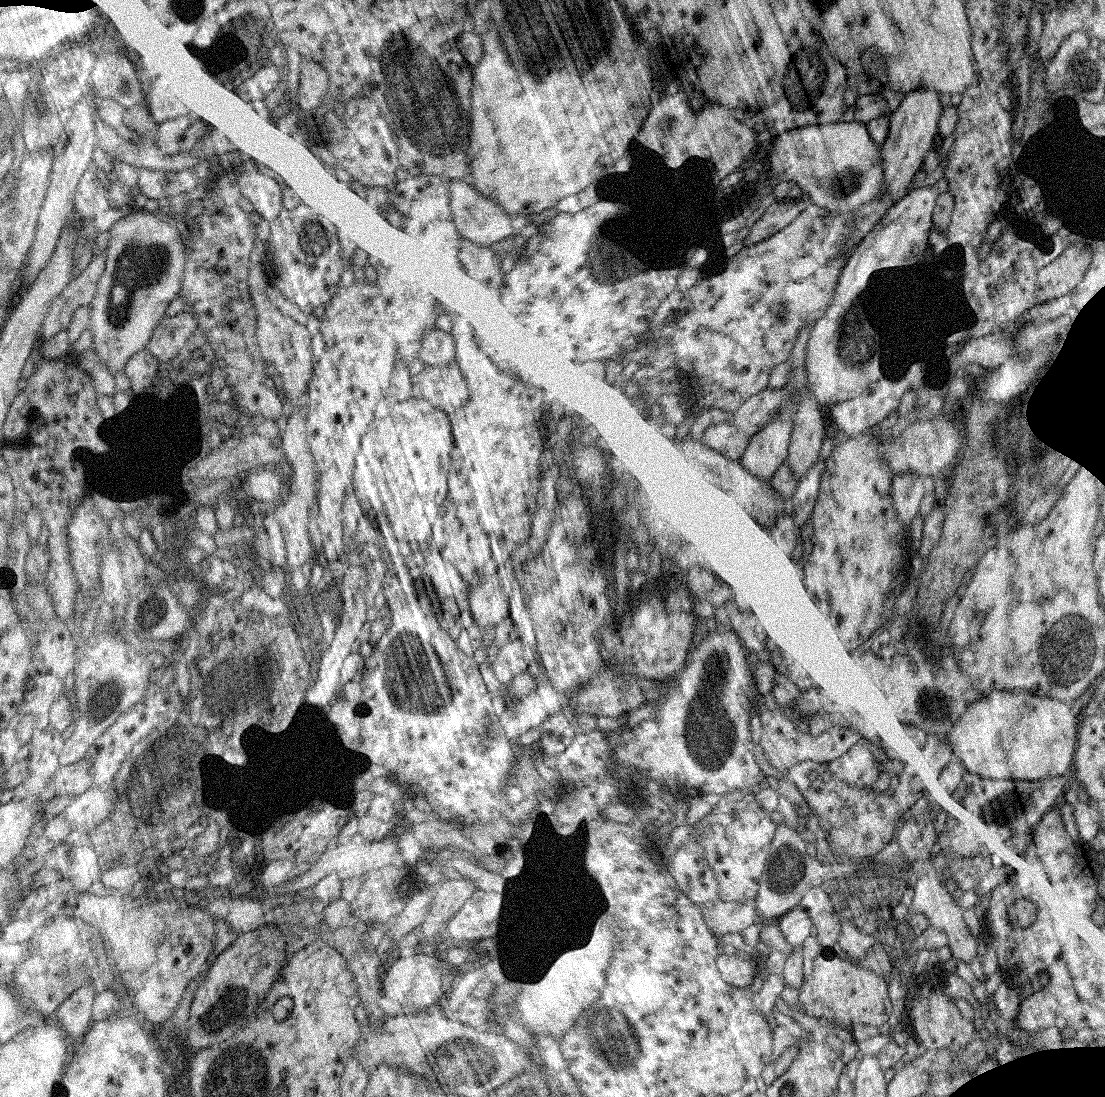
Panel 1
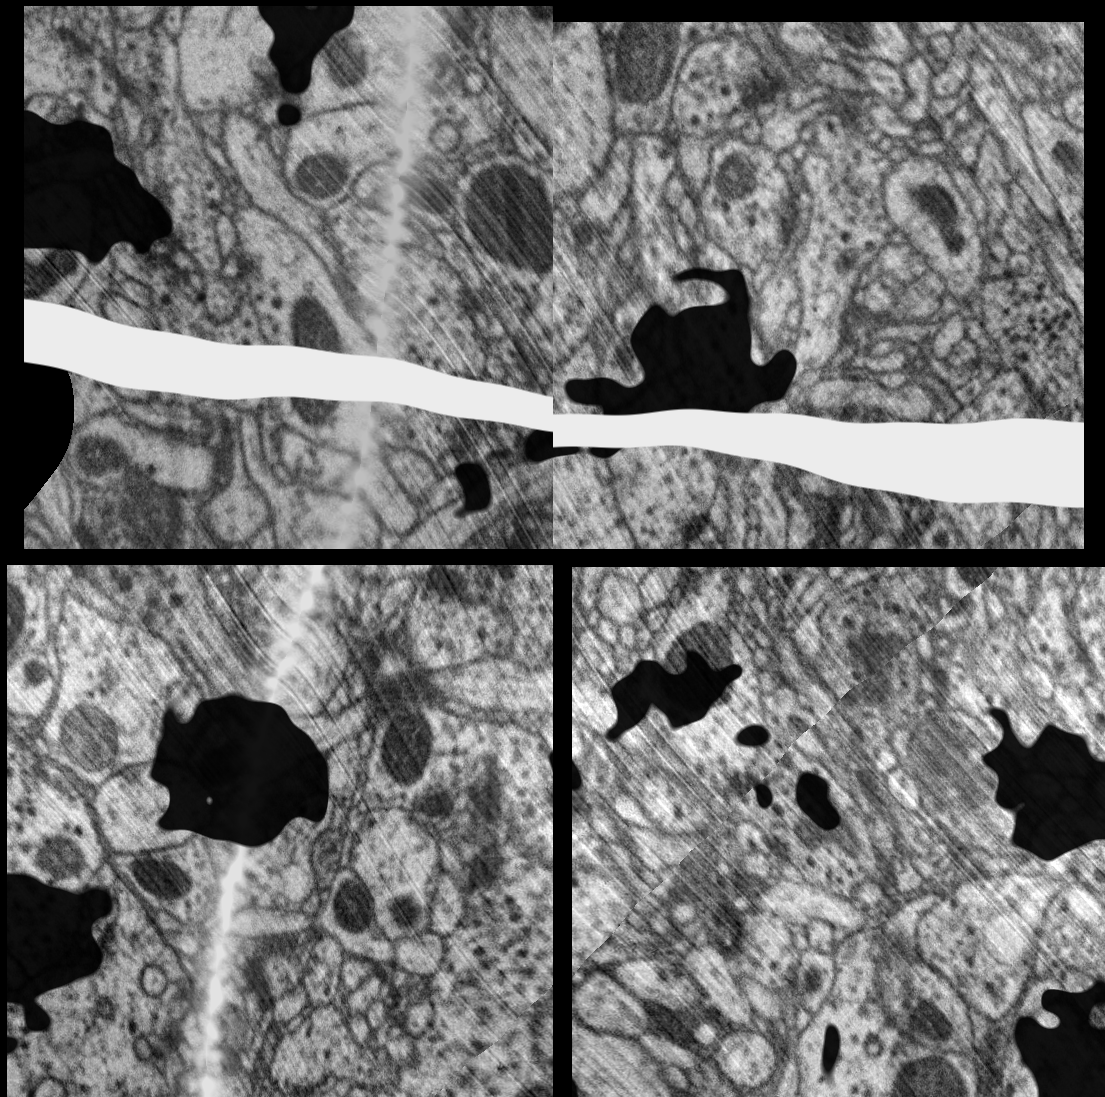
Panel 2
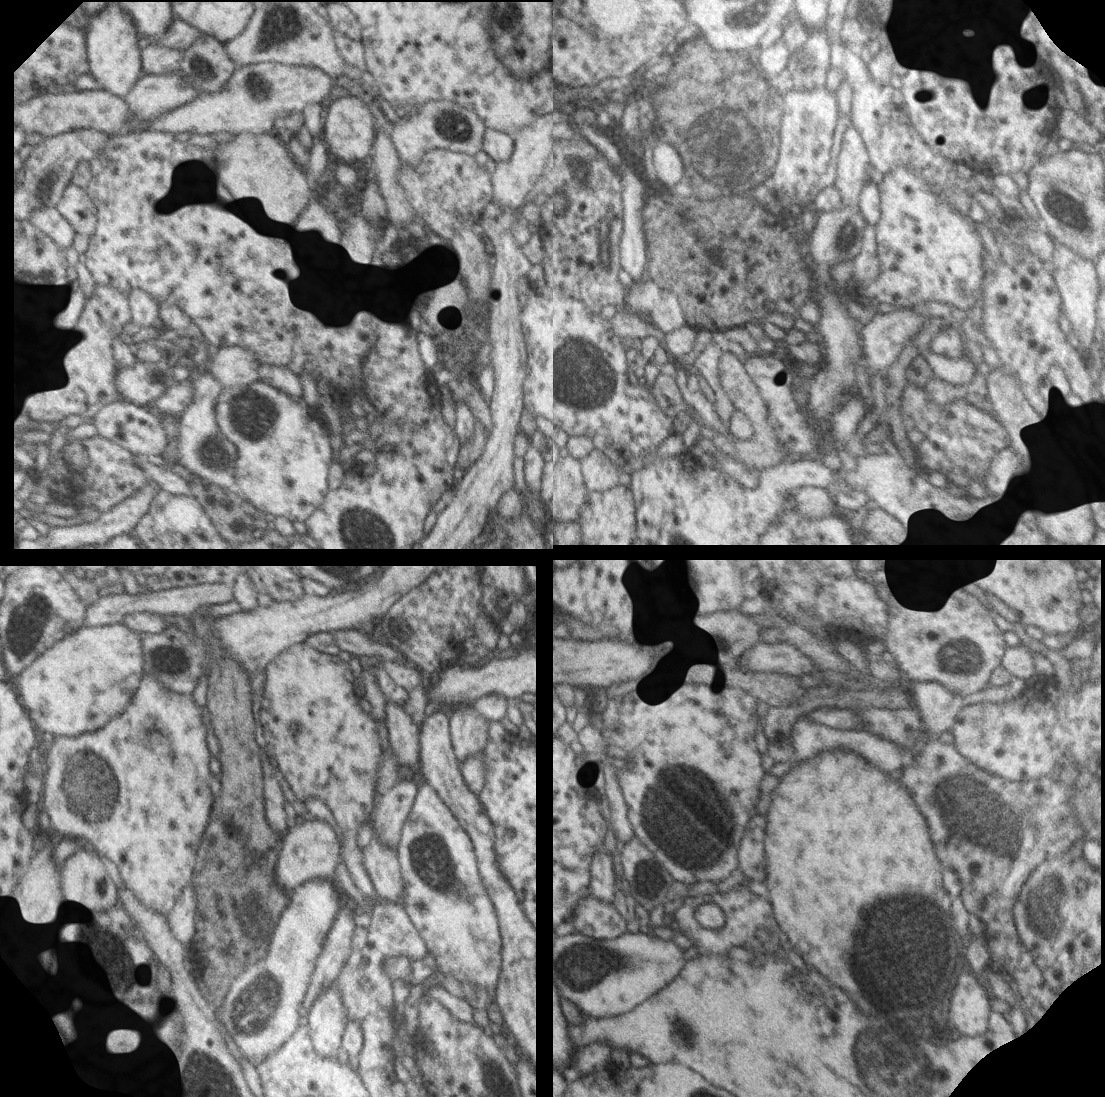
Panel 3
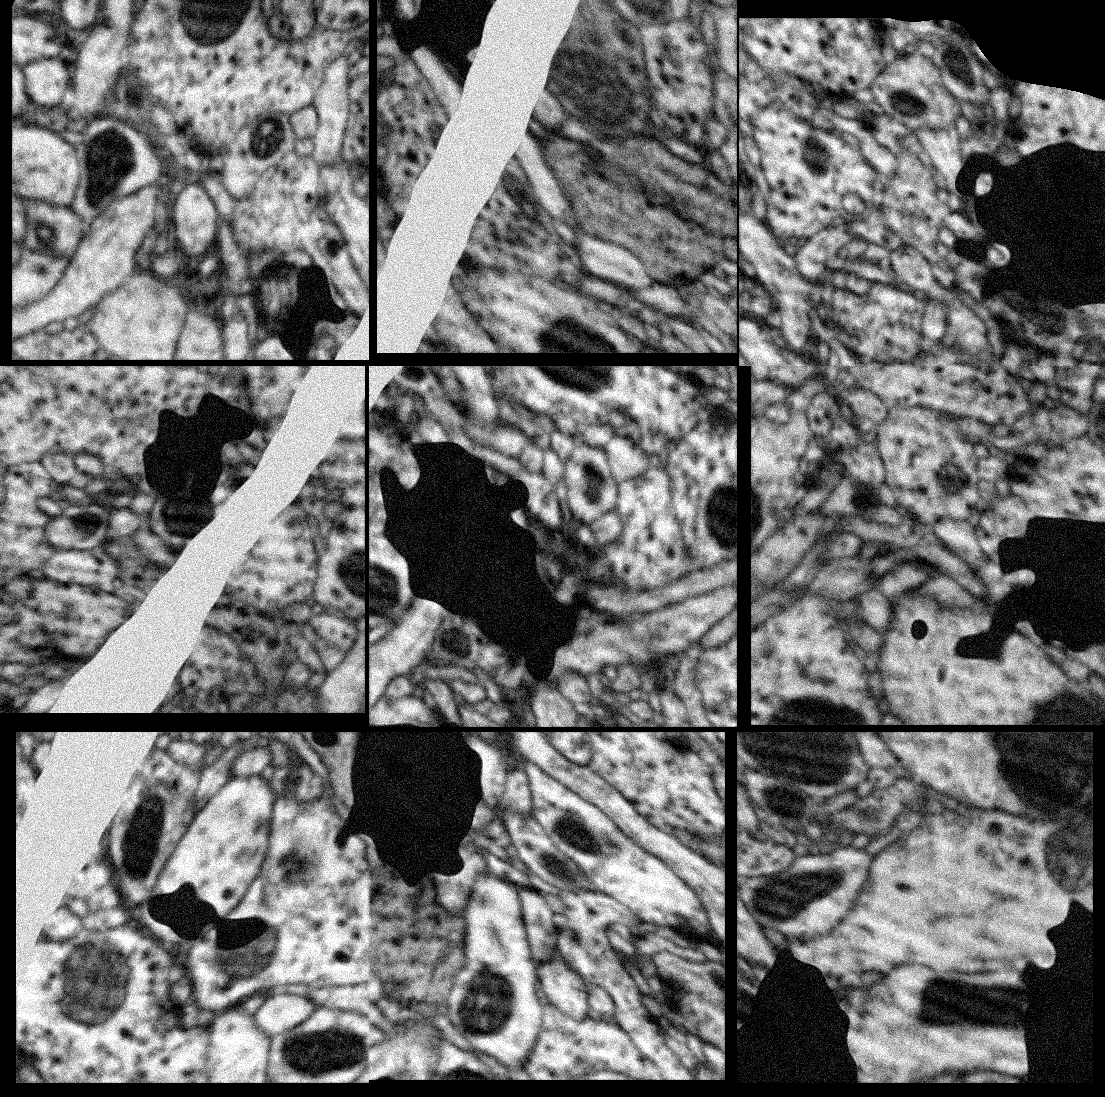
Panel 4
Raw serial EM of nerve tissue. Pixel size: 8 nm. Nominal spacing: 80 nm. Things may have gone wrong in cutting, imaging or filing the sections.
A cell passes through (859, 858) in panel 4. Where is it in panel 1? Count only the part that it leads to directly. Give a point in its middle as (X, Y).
(842, 173)

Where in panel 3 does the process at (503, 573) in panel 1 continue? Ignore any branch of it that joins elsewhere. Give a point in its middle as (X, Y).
(564, 494)

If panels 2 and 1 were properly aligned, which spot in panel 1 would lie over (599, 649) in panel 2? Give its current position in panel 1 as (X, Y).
(507, 658)

